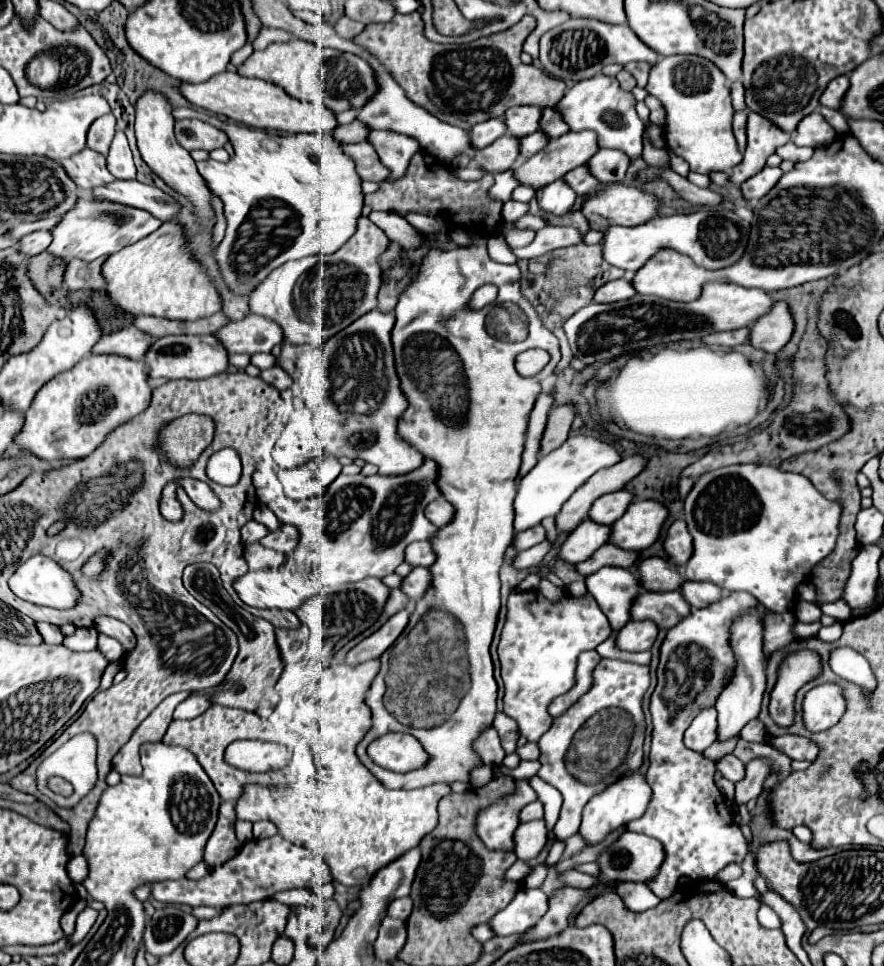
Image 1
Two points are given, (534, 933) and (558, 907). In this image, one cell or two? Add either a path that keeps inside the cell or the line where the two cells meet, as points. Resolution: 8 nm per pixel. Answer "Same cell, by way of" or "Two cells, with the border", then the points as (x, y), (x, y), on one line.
Same cell, by way of (545, 923)

